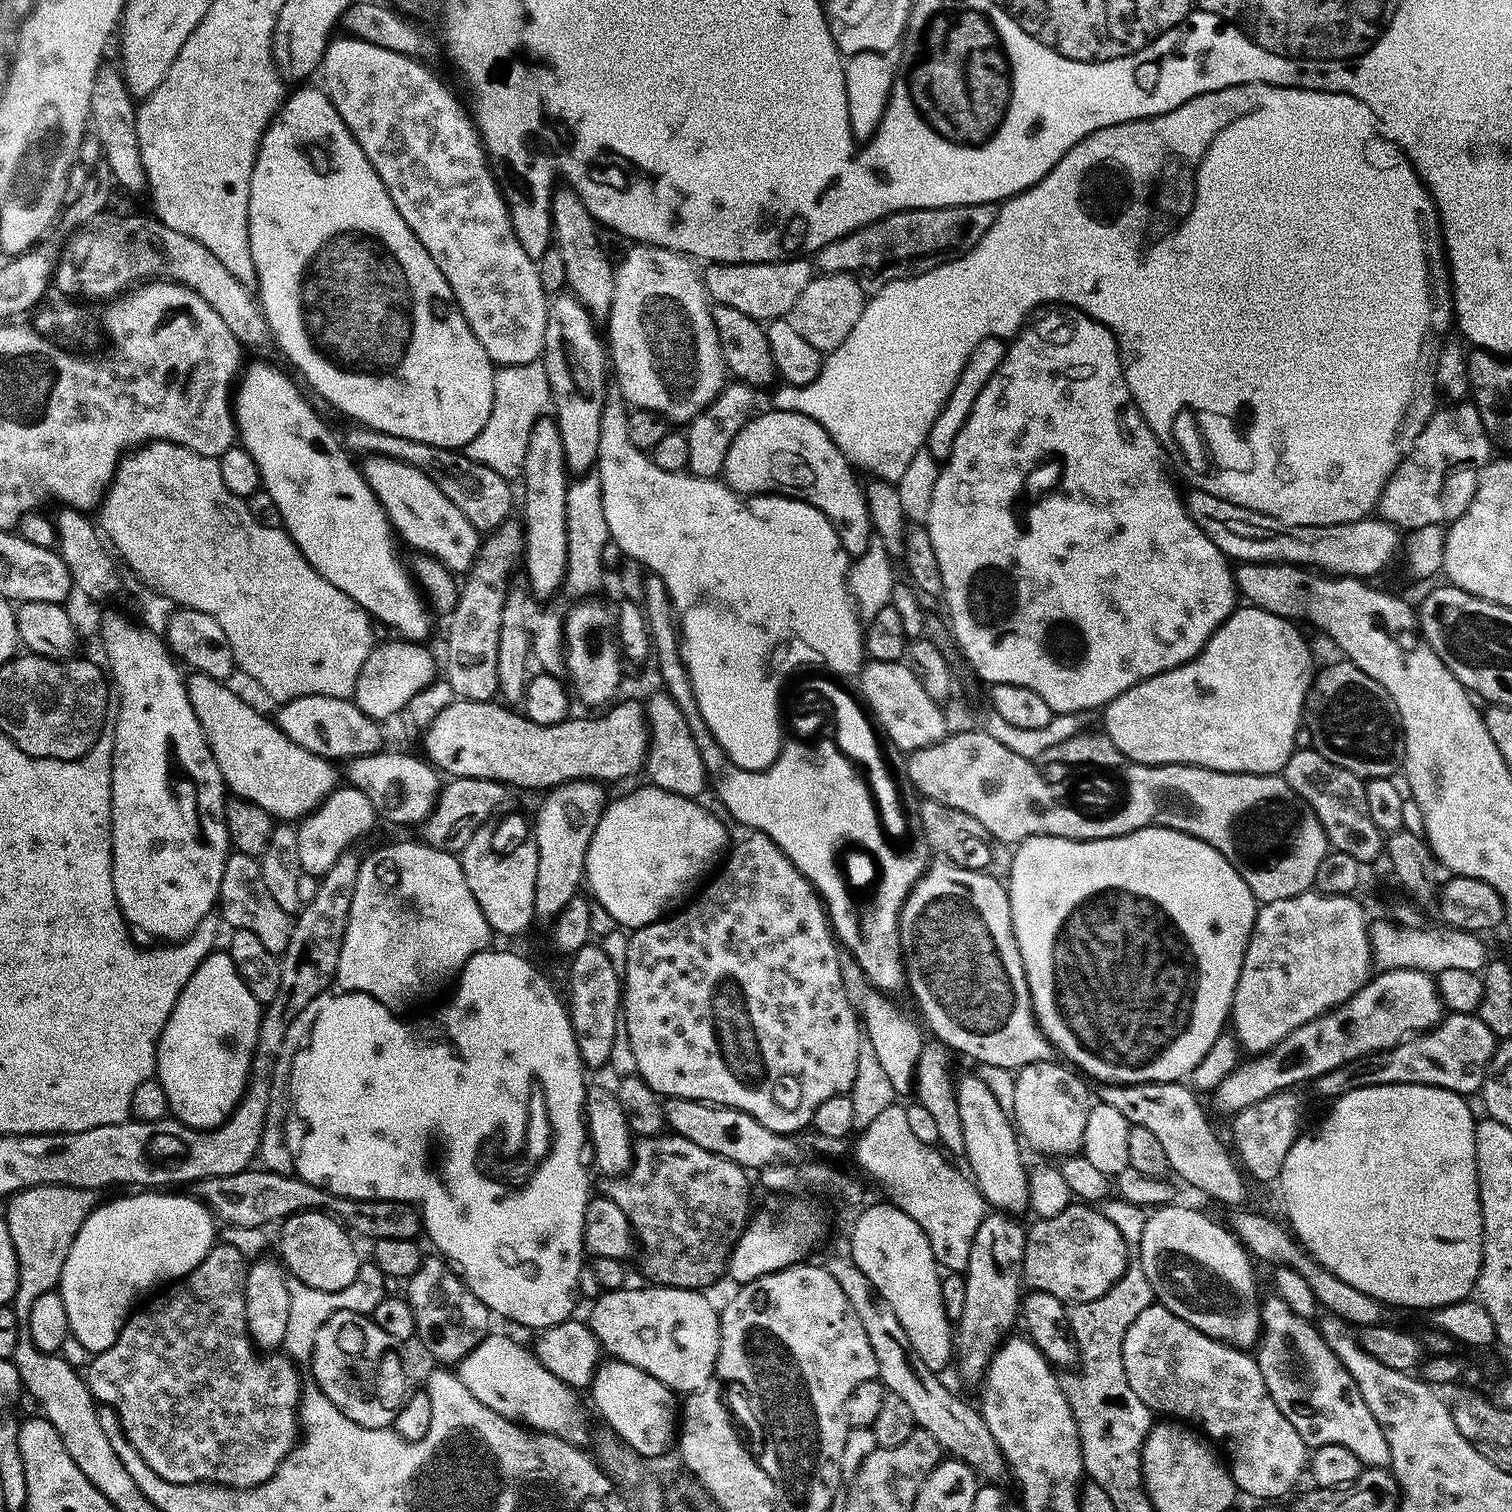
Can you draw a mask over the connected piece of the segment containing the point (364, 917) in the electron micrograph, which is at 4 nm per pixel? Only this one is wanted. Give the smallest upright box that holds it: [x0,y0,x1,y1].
[335,842,493,1010]

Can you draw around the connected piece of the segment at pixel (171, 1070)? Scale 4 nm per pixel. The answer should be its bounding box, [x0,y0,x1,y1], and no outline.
[156,951,262,1132]

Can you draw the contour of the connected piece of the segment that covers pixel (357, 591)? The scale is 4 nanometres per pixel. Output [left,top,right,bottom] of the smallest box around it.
[234,364,433,641]

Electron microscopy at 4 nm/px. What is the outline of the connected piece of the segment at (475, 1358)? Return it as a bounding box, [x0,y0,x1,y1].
[458,1335,584,1445]

